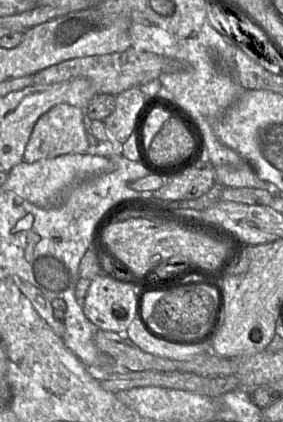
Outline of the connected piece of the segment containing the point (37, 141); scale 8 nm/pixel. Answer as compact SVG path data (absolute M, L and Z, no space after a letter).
M61 103L44 113L35 123L25 147L23 161L33 163L64 154L87 153L89 146L84 112L76 106Z

